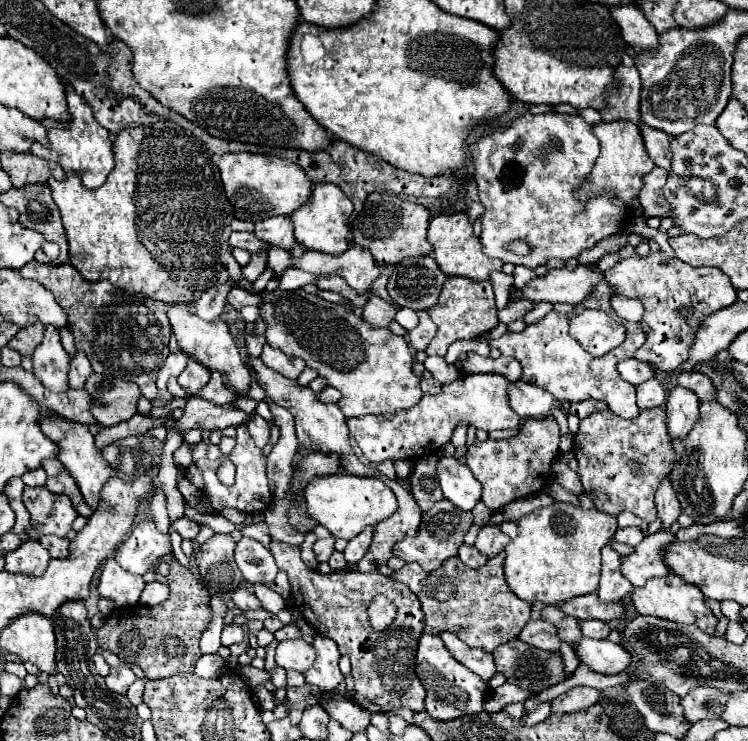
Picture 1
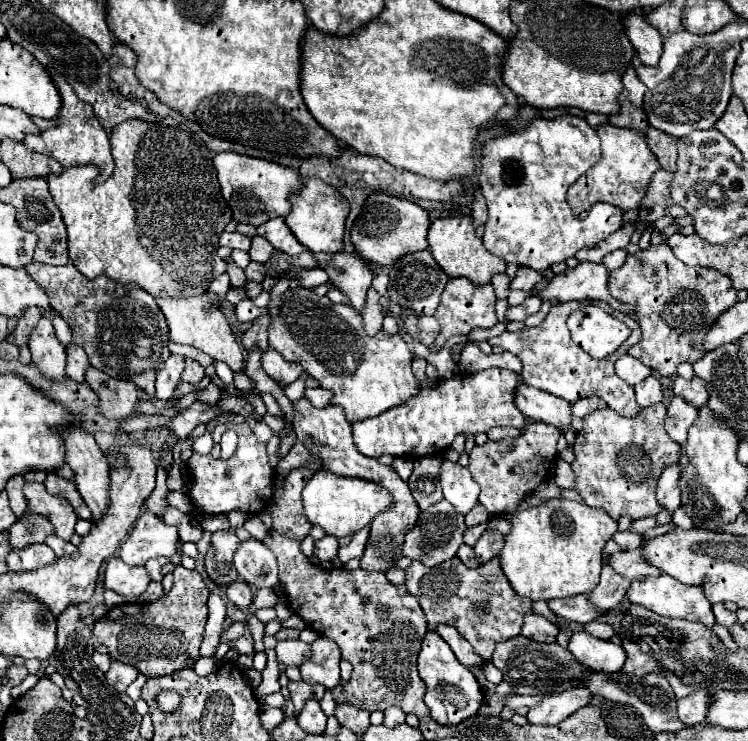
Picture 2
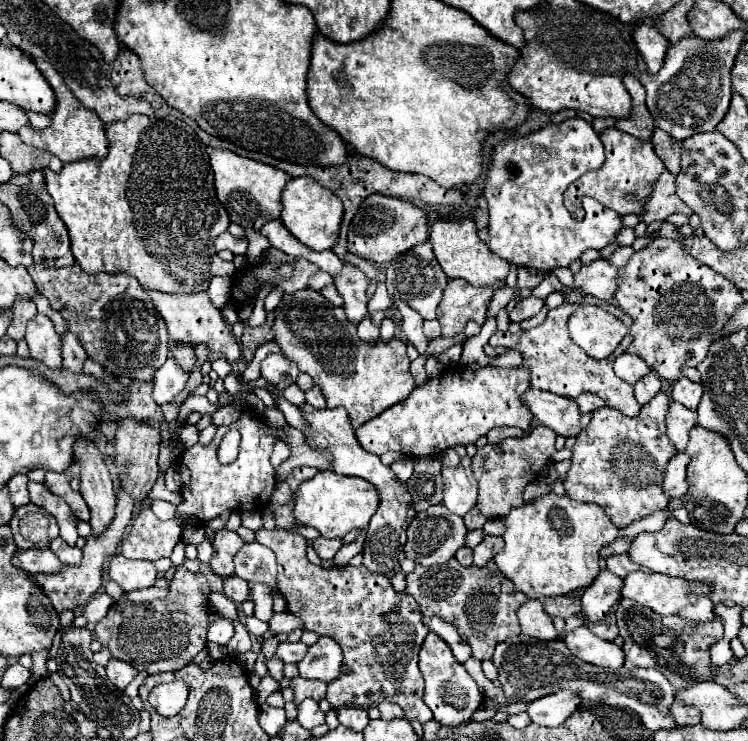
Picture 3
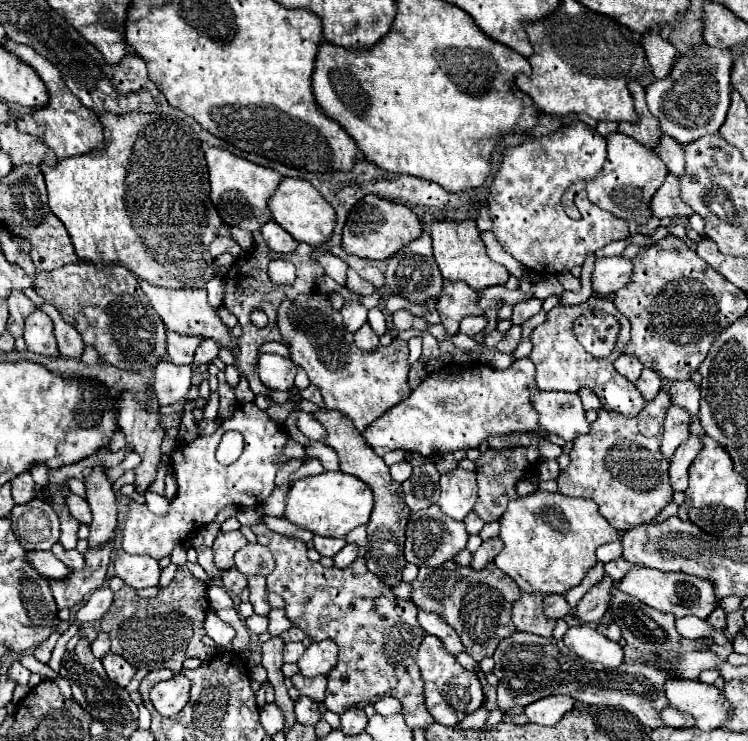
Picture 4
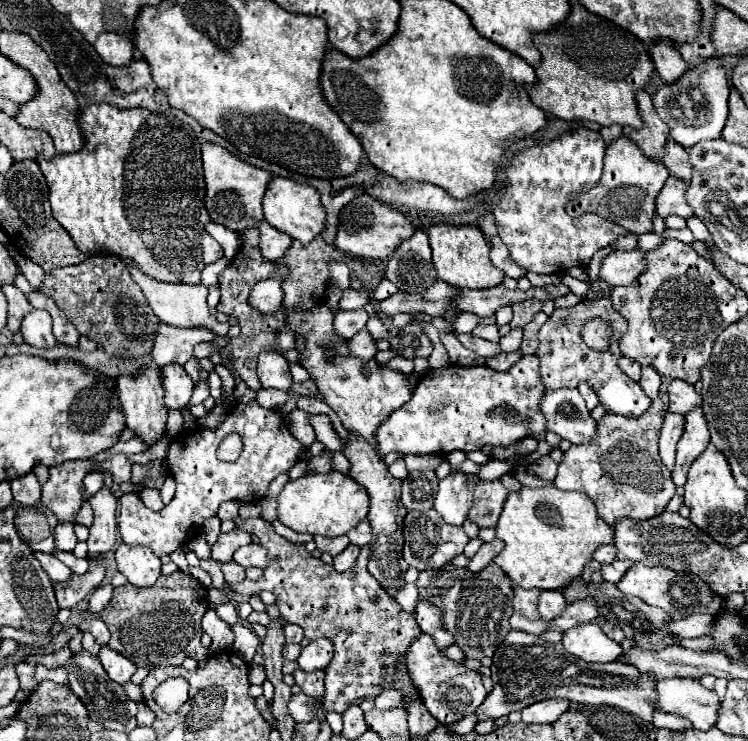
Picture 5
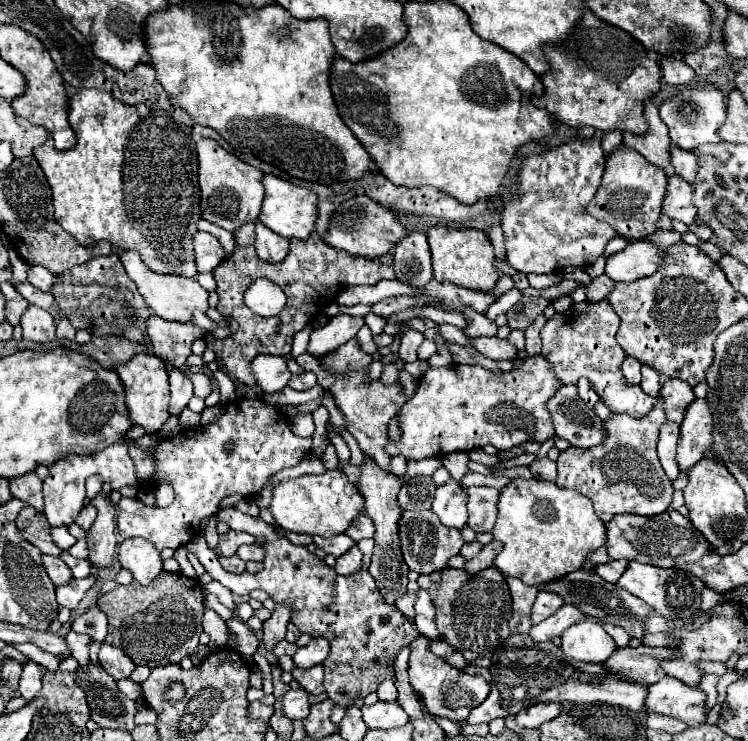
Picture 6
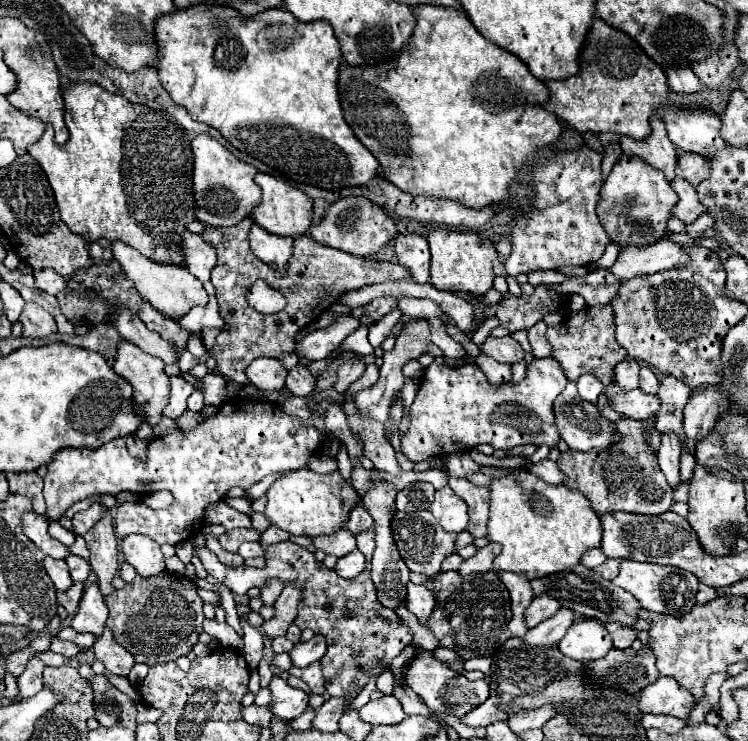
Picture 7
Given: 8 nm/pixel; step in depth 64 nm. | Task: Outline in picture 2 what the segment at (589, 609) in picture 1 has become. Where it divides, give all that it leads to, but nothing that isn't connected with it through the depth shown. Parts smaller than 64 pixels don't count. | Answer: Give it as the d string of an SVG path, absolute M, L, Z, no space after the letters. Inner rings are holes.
M584 594L552 600L552 602L548 602L548 606L554 614L568 618L568 620L576 620L580 624L598 620L602 616L602 612L596 612L596 608L592 608L592 604L588 604L588 596L584 596Z

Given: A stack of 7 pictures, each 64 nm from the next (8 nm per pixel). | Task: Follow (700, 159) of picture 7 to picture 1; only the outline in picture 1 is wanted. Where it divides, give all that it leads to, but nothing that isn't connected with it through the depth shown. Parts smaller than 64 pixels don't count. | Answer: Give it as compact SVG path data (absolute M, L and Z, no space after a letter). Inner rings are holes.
M646 124L640 126L640 132L642 132L642 140L644 140L644 148L648 152L648 156L652 158L652 162L664 170L670 168L670 160L672 160L672 154L670 154L670 148L668 148L668 142L670 142L670 136L666 132L660 132L656 128L650 128Z

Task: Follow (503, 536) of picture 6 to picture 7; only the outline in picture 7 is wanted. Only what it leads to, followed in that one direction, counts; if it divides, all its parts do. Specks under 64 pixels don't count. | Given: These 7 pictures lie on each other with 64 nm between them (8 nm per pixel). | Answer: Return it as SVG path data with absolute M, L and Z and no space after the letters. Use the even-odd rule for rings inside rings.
M530 472L494 478L490 486L490 542L502 544L494 566L526 580L544 578L580 562L582 554L600 546L602 522L584 494L566 486L552 486Z

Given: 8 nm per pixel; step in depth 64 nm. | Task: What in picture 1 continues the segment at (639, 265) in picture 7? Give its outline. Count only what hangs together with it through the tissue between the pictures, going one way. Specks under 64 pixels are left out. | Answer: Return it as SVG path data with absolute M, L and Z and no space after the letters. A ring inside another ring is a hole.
M578 266L574 272L562 268L562 270L548 270L544 278L530 280L522 290L510 288L510 294L518 292L522 298L532 302L568 302L568 304L580 304L596 282L602 280L602 272L594 272L586 266ZM613 295L610 303L620 318L633 322L642 320L644 307L640 300Z

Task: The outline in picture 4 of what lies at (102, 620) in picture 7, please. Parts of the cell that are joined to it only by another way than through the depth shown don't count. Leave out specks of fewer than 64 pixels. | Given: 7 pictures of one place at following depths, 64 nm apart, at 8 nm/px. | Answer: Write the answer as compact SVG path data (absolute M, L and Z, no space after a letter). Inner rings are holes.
M98 632L96 640L94 640L94 644L92 644L92 654L94 654L98 660L102 660L108 652L110 652L108 636L106 636L106 634L102 634L102 632Z

